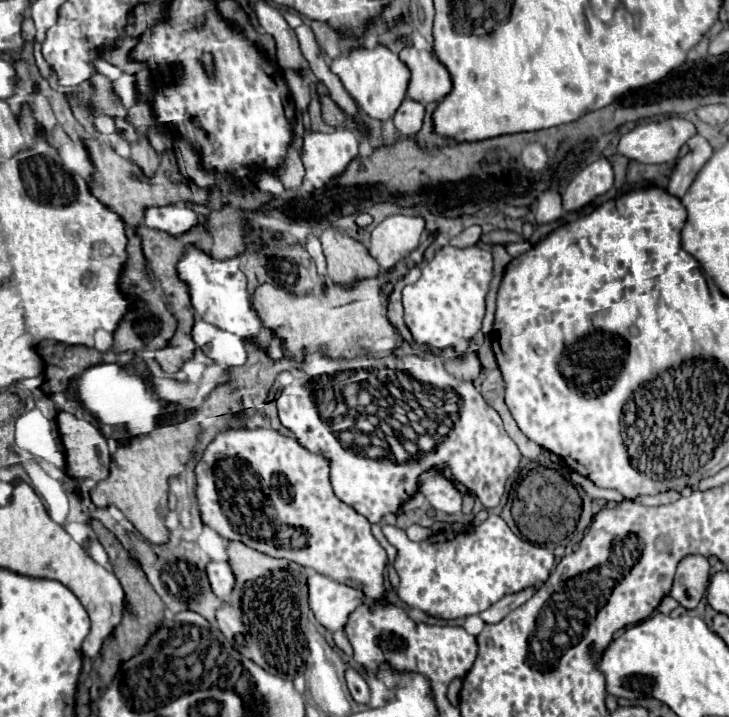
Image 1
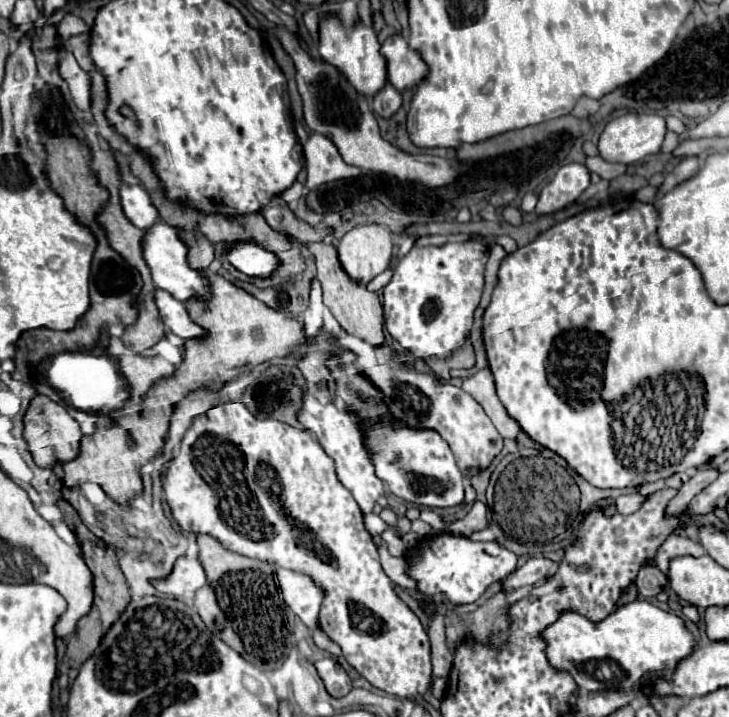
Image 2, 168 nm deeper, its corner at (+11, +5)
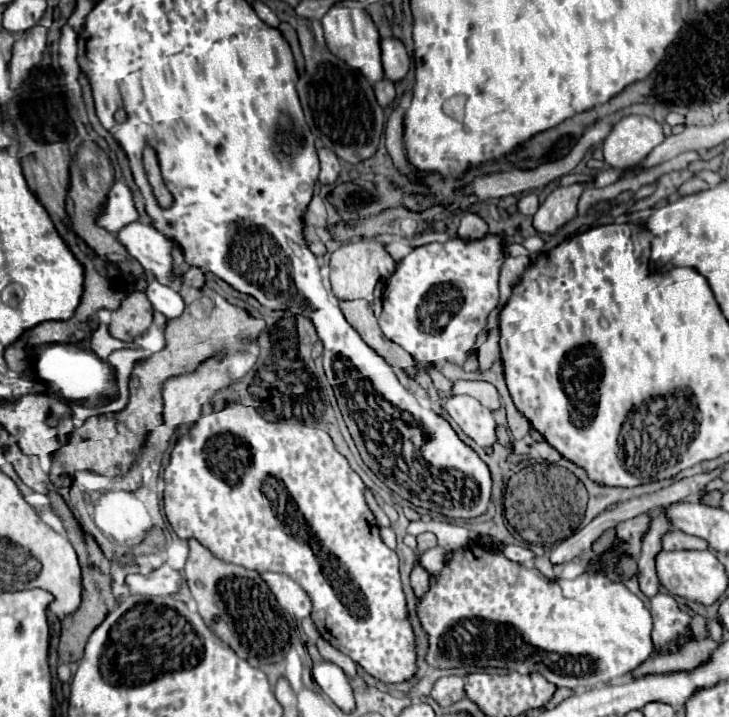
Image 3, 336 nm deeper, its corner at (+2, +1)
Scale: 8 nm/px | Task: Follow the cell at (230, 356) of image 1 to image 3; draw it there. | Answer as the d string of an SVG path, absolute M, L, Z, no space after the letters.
M154 277L148 281L146 285L146 295L152 303L152 307L160 313L164 313L168 319L174 319L178 315L182 315L184 311L184 301L180 297L180 293L168 285L162 285L160 281L156 281Z

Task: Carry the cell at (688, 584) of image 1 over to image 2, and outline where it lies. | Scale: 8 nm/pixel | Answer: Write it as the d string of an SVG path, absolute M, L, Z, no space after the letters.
M671 535L671 537L659 547L659 553L657 553L657 567L667 575L671 559L681 557L681 555L701 557L701 555L705 555L705 553L707 553L707 551L701 547L701 543L695 543L695 541L687 539L687 537L681 537L681 535Z

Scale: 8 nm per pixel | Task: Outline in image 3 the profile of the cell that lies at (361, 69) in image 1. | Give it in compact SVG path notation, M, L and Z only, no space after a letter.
M334 5L322 17L322 27L324 27L326 45L332 55L338 55L338 59L348 63L350 67L358 67L358 71L362 71L362 75L366 75L370 83L376 83L378 79L384 77L382 61L380 61L380 35L370 15L362 7L350 9L350 7Z

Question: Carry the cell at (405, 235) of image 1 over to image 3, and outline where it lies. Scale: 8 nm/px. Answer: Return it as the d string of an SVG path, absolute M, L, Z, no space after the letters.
M360 239L342 245L338 251L330 255L330 287L336 301L352 301L352 299L372 299L374 287L380 279L386 279L394 273L396 261L384 249L382 243L372 239Z

